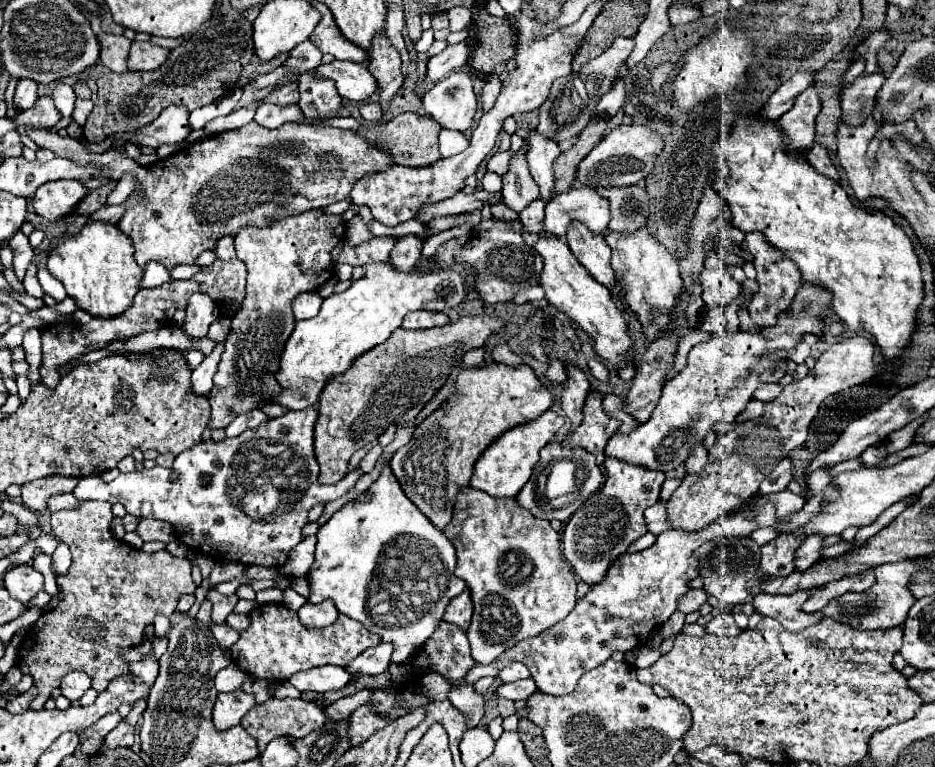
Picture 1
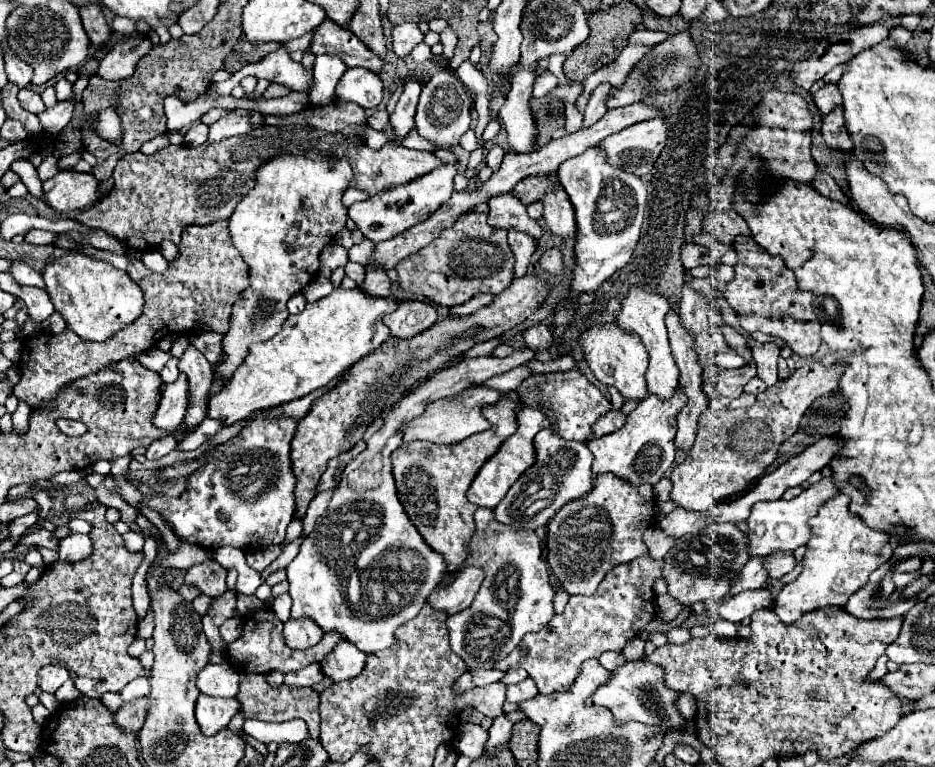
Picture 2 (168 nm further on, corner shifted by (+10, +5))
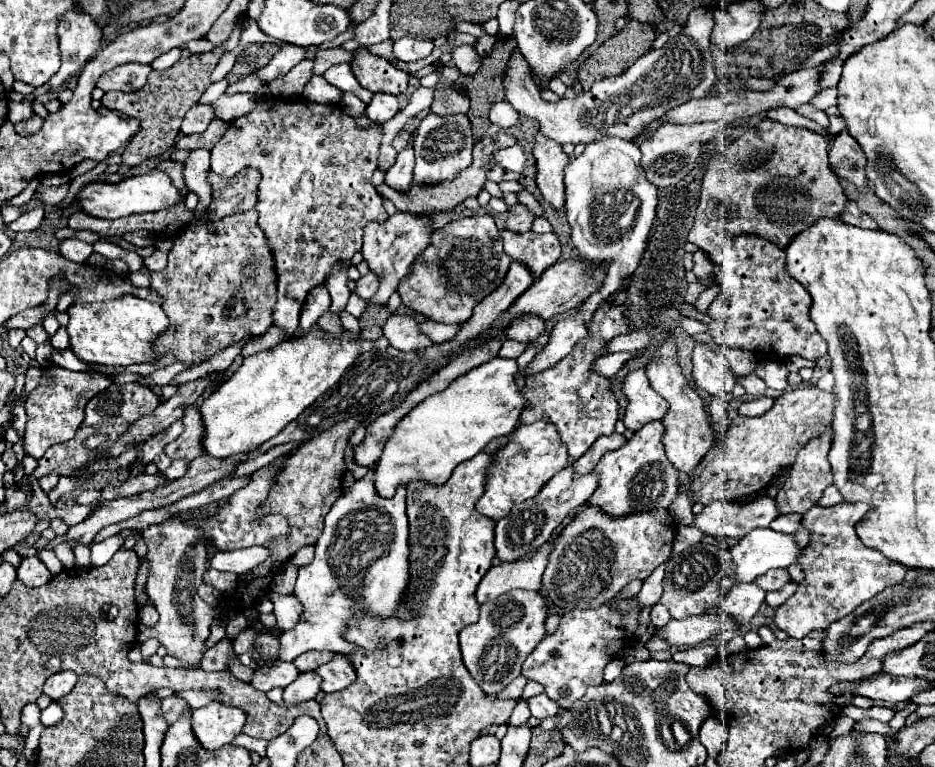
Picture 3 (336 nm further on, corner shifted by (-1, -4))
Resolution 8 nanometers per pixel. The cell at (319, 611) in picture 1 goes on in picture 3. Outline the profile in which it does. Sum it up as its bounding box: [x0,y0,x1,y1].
[294,651,334,671]

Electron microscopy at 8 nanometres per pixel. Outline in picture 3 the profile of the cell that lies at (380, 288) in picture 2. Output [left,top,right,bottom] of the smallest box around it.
[360,305,390,341]

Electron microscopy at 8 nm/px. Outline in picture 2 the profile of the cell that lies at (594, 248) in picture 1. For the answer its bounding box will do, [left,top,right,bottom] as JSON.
[543,184,575,236]

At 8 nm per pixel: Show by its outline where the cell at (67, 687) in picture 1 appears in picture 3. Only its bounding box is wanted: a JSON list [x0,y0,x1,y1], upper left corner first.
[44,671,78,701]

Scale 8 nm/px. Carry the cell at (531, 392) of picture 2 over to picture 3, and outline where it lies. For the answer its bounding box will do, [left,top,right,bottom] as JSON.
[520,301,628,461]

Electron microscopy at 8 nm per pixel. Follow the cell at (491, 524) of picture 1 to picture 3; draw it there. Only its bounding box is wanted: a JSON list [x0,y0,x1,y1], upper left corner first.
[460,589,548,695]

